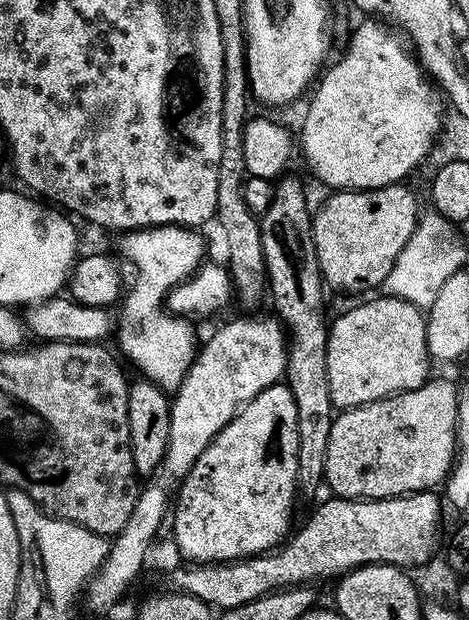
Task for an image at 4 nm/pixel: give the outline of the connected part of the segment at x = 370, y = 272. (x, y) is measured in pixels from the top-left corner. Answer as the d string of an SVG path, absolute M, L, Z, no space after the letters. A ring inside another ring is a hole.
M398 183L385 189L333 191L321 210L312 214L315 251L321 276L330 290L342 289L345 293L376 290L391 275L391 267L395 267L399 251L407 247L407 239L411 239L423 209L407 186Z

